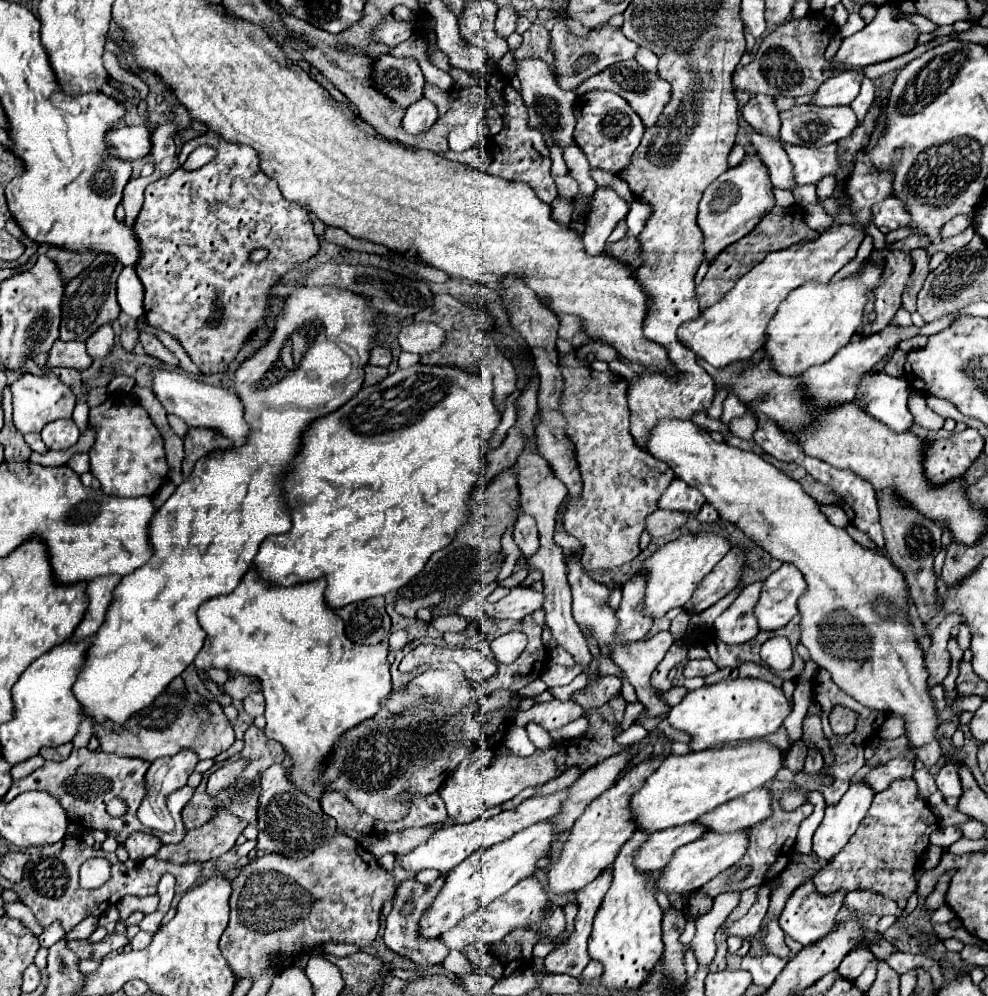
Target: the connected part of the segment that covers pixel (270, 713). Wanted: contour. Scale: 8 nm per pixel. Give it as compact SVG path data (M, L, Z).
M252 566L240 580L234 592L214 596L206 600L198 610L200 626L206 632L202 650L198 652L194 666L198 670L222 668L232 674L258 676L262 694L266 698L266 728L264 734L278 740L286 752L292 754L292 784L306 790L310 796L322 796L322 788L316 786L318 766L332 750L332 744L348 728L354 728L362 720L374 716L382 698L392 690L390 668L386 662L388 646L358 646L346 638L344 620L324 600L326 578L300 582L294 586L276 586L262 578L260 570Z

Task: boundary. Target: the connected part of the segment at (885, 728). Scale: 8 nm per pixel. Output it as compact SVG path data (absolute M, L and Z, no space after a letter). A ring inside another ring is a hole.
M888 716L886 718L886 722L880 726L880 730L878 730L878 736L880 738L898 738L898 736L902 736L904 734L904 720L900 720L900 718L896 718L896 716Z

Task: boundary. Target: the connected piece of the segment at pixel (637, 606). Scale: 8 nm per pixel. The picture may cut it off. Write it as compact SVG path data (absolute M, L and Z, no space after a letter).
M646 572L634 574L622 588L622 604L616 610L620 620L620 640L634 642L642 640L652 628L654 618L644 614L644 592L646 592Z

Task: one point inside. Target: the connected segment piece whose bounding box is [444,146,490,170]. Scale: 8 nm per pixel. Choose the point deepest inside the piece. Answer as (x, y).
(476, 157)

